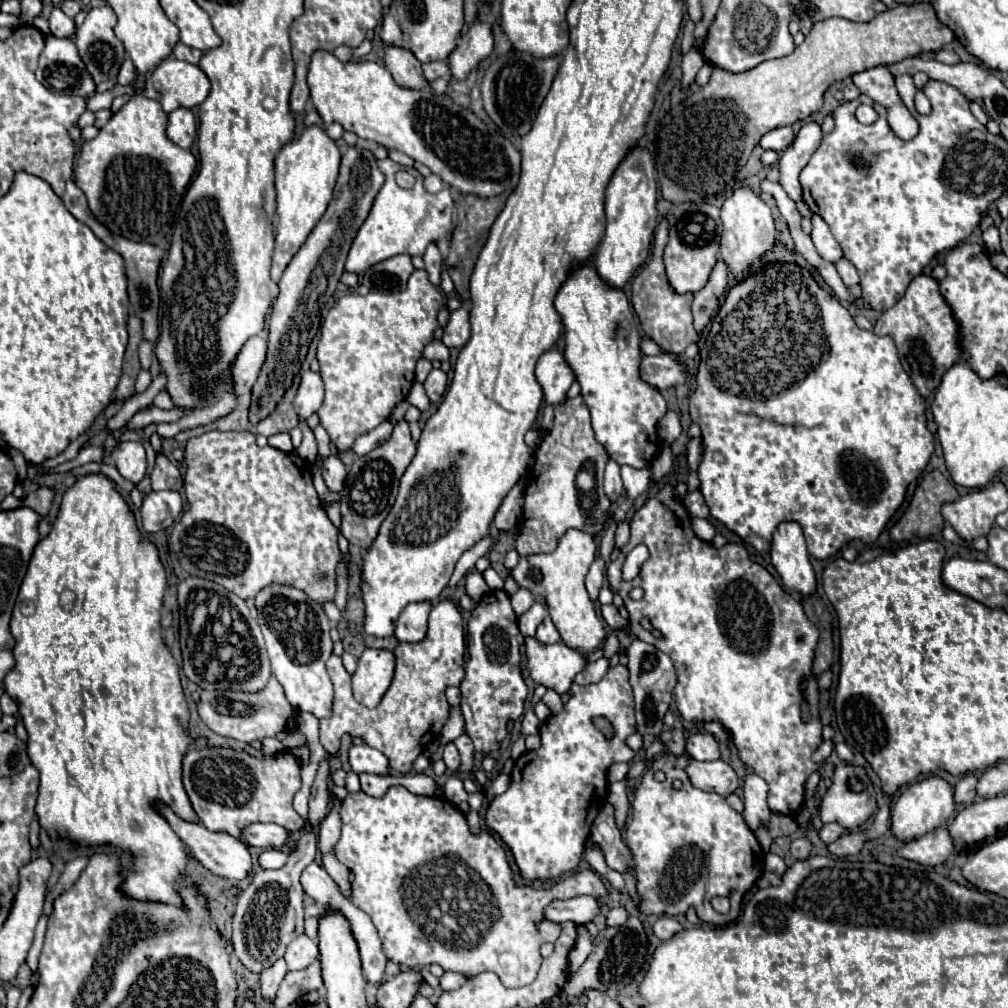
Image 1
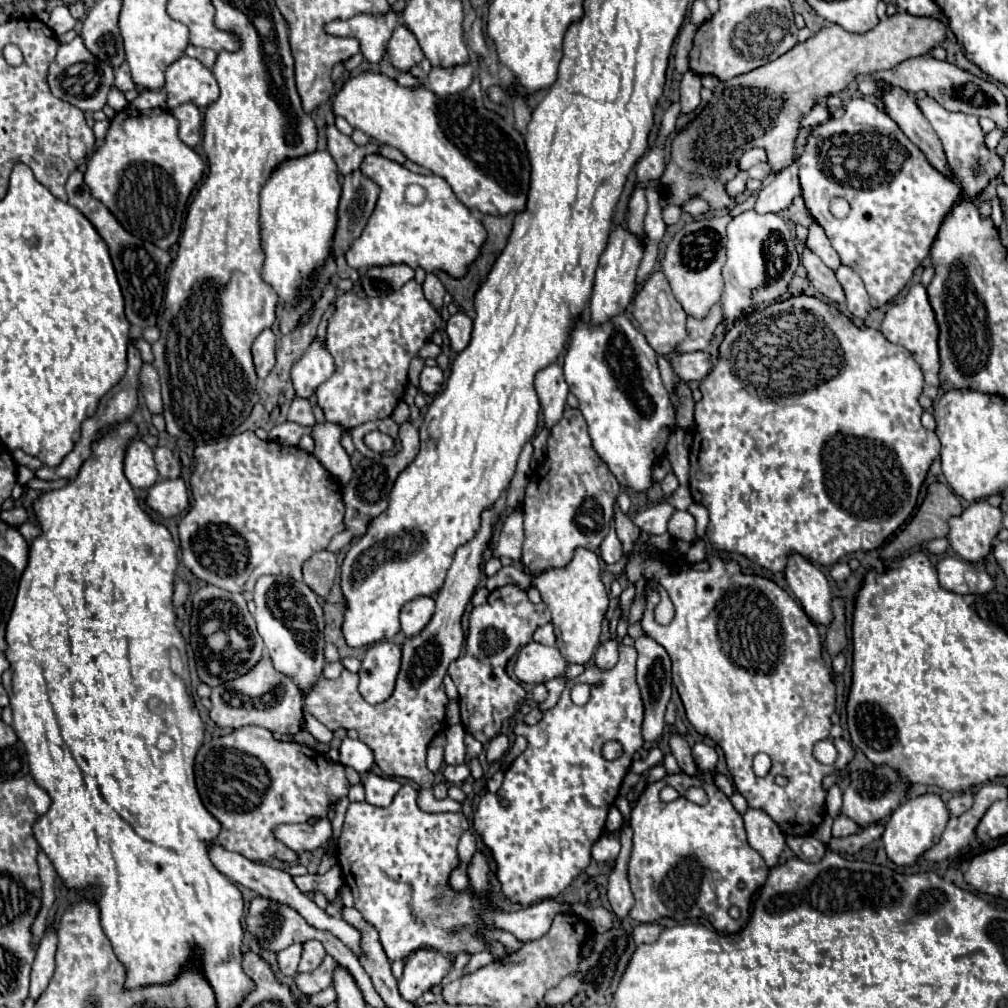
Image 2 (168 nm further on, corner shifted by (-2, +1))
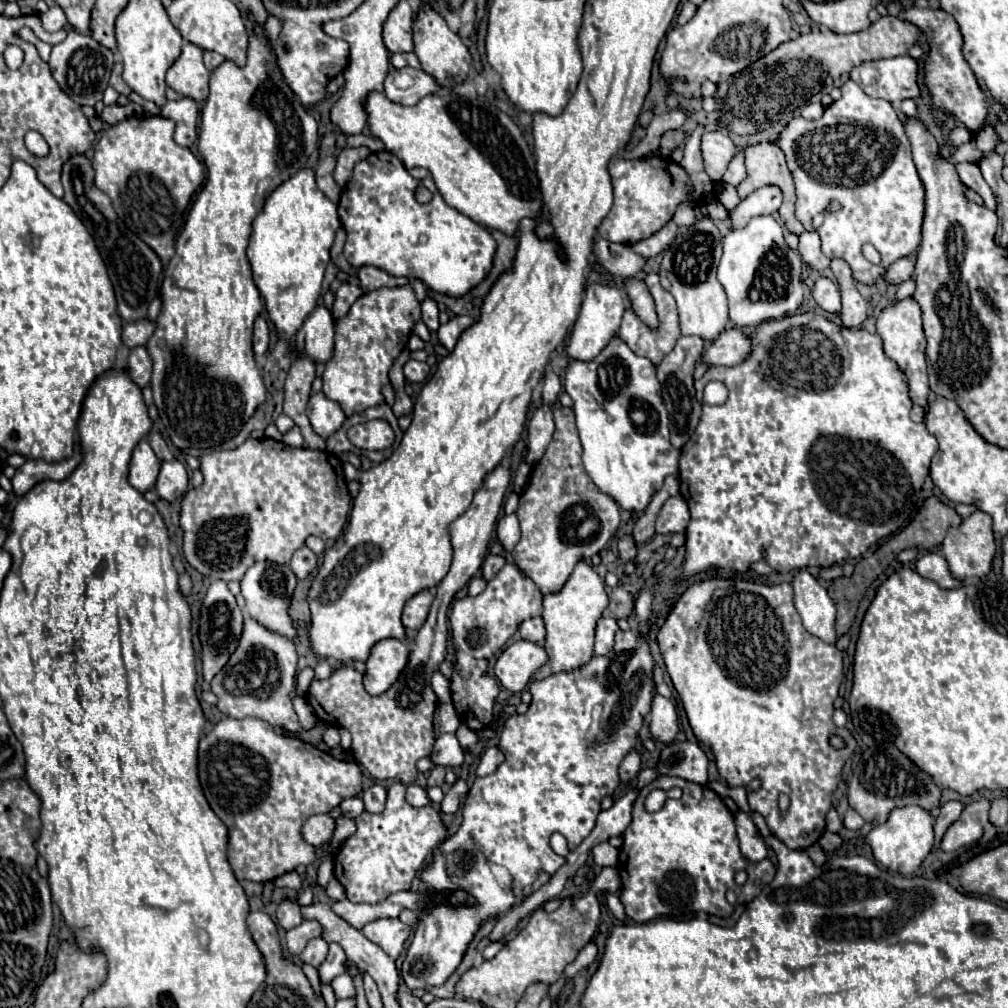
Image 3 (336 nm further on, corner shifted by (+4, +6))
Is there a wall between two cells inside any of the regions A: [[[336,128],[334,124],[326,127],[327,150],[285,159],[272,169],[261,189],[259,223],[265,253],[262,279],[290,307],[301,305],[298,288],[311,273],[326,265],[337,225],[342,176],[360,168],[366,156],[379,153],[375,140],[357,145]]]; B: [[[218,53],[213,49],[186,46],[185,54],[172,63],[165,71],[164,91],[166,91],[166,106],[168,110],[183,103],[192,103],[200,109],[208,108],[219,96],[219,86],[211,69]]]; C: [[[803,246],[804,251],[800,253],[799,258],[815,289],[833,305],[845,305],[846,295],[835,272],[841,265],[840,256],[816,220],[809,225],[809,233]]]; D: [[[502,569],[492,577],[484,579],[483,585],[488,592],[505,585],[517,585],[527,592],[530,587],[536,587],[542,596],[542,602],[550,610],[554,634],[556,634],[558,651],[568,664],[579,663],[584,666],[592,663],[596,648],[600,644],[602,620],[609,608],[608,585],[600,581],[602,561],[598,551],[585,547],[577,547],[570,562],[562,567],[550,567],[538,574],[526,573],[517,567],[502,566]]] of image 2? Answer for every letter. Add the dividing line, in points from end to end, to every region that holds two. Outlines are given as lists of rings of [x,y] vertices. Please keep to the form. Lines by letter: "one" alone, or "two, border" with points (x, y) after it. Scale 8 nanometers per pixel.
A: two, border (328, 149), (335, 163), (341, 176)
B: two, border (185, 54), (197, 58), (210, 70)
C: two, border (804, 242), (819, 258), (834, 272)
D: one

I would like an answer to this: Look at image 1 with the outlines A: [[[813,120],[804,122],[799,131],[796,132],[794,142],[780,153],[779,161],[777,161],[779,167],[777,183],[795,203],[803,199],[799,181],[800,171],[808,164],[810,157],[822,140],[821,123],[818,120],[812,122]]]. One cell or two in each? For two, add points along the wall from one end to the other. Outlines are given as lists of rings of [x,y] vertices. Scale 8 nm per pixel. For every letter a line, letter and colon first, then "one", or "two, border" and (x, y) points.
A: one

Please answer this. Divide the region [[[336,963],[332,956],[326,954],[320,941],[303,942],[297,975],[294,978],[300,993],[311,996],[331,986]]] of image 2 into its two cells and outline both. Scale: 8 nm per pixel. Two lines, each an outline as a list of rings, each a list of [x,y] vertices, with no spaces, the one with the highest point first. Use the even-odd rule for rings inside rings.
[[[309,940],[303,942],[297,972],[310,973],[314,971],[314,969],[321,965],[321,961],[324,960],[324,956],[326,955],[326,951],[320,941]]]
[[[327,954],[324,956],[324,960],[321,961],[321,965],[314,969],[314,971],[310,973],[297,972],[294,981],[300,993],[311,996],[331,986],[336,963],[337,961]]]

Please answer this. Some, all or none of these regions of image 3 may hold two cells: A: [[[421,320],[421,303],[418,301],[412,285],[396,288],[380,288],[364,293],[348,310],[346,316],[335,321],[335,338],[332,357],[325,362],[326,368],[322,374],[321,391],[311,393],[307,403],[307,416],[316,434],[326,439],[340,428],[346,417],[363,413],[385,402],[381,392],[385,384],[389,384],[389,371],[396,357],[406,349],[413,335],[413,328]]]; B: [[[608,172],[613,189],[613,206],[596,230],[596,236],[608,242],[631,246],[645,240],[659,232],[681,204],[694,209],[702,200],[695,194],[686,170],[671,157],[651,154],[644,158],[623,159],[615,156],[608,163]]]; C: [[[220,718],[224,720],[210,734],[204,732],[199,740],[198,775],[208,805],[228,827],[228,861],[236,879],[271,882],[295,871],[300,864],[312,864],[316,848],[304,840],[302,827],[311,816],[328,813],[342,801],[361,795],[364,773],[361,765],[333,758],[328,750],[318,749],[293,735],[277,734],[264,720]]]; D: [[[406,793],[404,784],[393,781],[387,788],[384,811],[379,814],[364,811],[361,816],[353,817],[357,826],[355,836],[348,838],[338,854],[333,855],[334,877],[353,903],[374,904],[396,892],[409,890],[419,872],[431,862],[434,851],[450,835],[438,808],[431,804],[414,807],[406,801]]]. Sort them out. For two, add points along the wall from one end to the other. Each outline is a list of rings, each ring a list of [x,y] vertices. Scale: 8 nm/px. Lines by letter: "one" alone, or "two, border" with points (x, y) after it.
A: two, border (320, 391), (333, 399), (346, 416)
B: one
C: one
D: one

